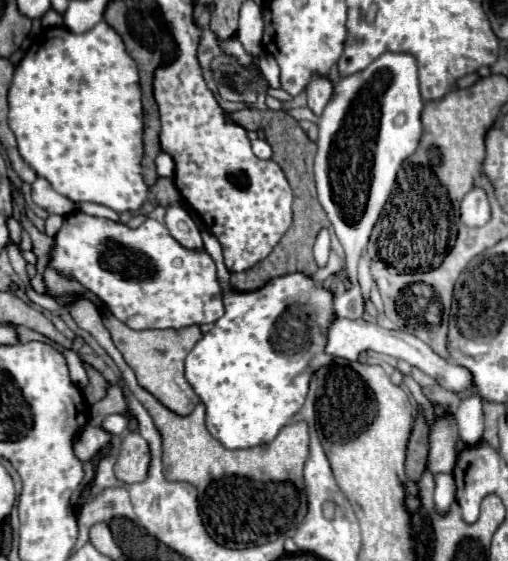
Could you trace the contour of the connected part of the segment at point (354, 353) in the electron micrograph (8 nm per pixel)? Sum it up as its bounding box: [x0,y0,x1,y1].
[326,318,472,392]

